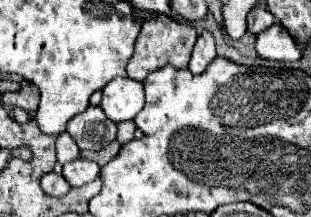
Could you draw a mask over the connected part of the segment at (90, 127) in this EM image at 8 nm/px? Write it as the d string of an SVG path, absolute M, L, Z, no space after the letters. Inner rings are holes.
M89 106L69 120L67 132L81 150L101 150L115 140L117 124L107 120L101 106Z

